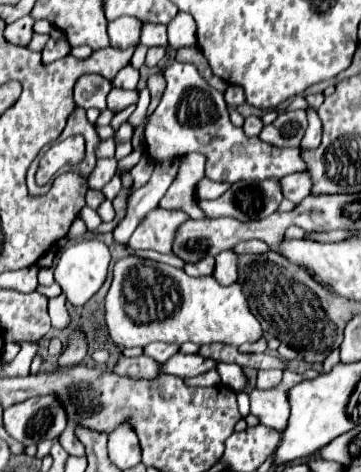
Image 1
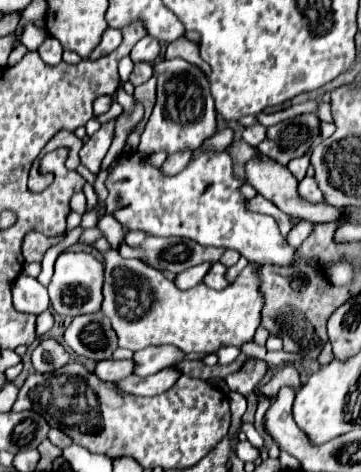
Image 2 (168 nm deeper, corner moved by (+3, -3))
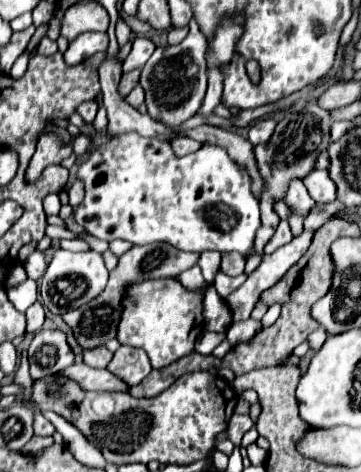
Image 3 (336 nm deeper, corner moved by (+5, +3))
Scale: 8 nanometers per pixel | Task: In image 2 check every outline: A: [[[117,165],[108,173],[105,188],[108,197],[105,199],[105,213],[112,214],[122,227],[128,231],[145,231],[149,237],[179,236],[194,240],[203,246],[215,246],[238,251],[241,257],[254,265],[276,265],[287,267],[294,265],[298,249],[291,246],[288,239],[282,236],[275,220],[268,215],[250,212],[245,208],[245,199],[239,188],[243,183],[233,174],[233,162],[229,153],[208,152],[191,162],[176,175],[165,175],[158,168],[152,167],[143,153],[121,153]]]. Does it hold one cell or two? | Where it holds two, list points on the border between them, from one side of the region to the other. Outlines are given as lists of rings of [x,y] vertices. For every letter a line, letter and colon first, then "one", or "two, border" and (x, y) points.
A: one

